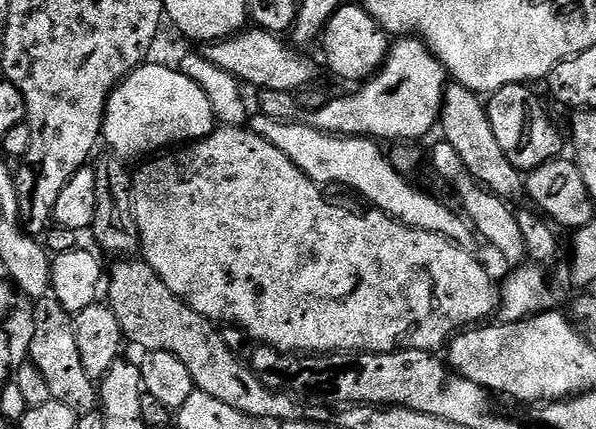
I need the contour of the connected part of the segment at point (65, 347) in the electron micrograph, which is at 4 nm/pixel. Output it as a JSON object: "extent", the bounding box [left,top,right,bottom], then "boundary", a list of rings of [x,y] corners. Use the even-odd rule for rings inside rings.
{"extent":[30,299,97,410],"boundary":[[[43,299],[36,305],[39,306],[35,309],[35,330],[31,333],[30,364],[38,367],[41,375],[45,375],[52,398],[70,398],[72,402],[80,401],[84,410],[94,410],[97,405],[97,385],[92,378],[83,376],[72,314],[65,312],[54,299]]]}

